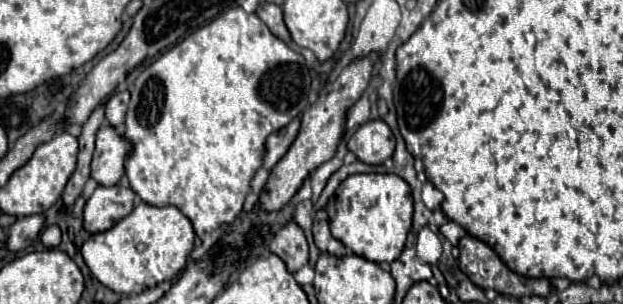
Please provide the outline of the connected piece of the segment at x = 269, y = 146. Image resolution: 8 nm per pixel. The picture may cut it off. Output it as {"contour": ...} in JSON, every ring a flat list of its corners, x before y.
{"contour":[[294,118,286,128,280,128,278,132,266,138,266,152,264,152,264,164,262,164,264,170,270,172,276,166,276,162,288,152,290,144,298,134,298,128,300,128,300,120]]}

